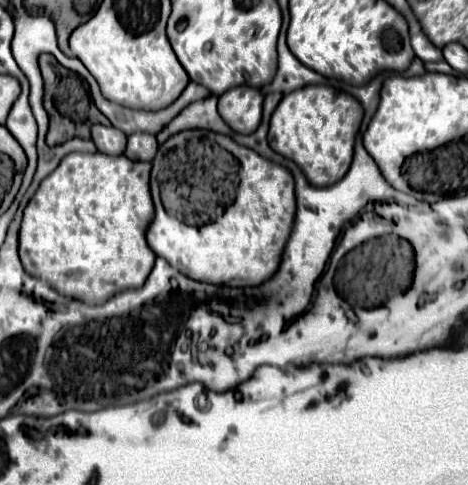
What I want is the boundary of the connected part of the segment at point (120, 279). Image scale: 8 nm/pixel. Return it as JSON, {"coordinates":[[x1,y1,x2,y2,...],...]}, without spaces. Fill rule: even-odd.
{"coordinates":[[69,153,67,157,63,157,59,167,49,177,45,177,45,181,41,181,37,193,31,197,31,201,27,203,27,207,23,211,23,221,21,221,21,231,19,231,19,257,21,257,25,271,33,277,47,281,57,293,81,299,83,303,89,303,89,305,103,303,111,295,115,295,123,289,141,287,155,263,155,253,151,253,151,249,145,241,145,231,153,219,153,201,151,201,151,193,149,193,149,171,151,171,151,163,129,161,125,155,113,157,113,155,105,155,105,153]]}

